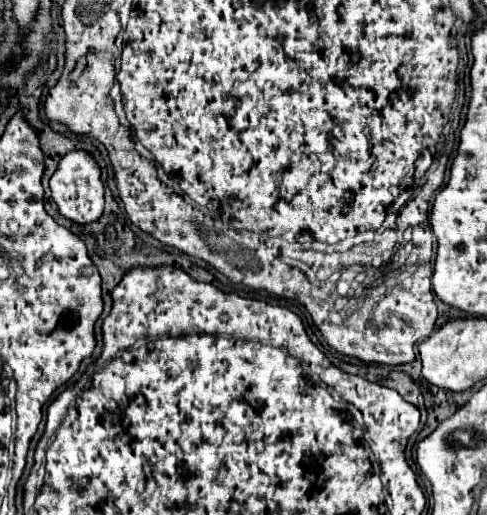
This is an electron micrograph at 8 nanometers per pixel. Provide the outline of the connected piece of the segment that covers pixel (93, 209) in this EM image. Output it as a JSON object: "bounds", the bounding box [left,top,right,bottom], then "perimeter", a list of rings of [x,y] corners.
{"bounds":[50,151,104,223],"perimeter":[[[72,151],[64,155],[58,163],[58,169],[50,177],[52,199],[58,205],[62,217],[74,223],[90,223],[102,217],[104,211],[104,185],[100,181],[100,167],[86,151]]]}

